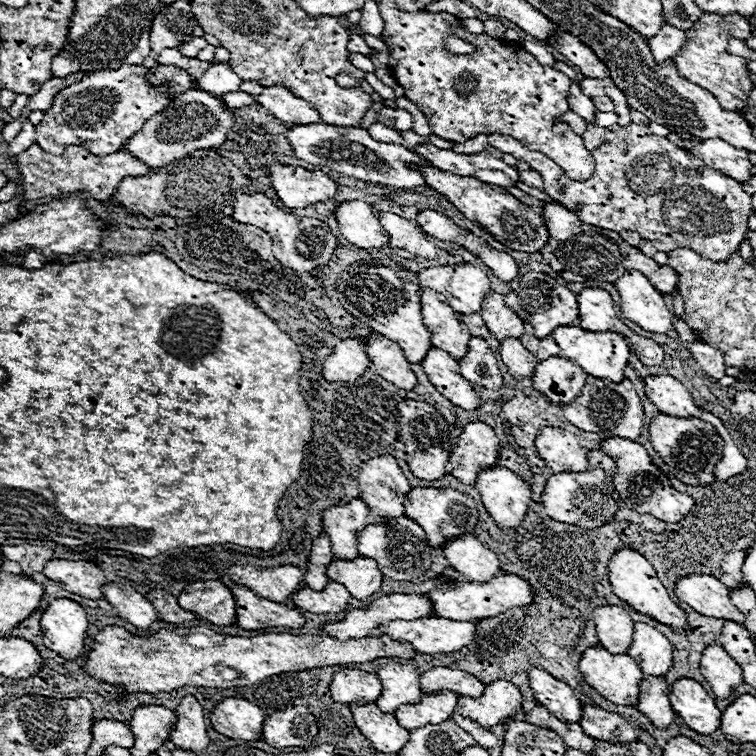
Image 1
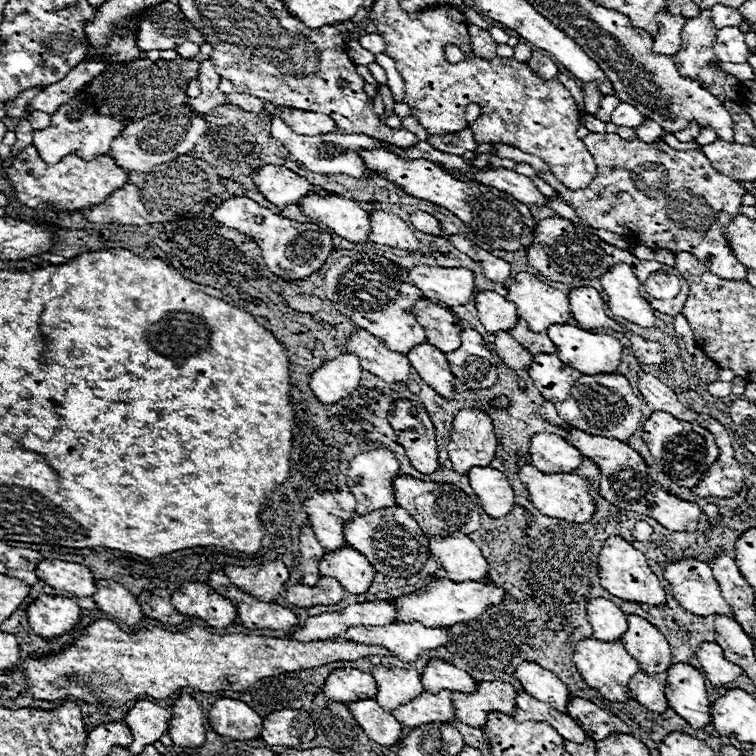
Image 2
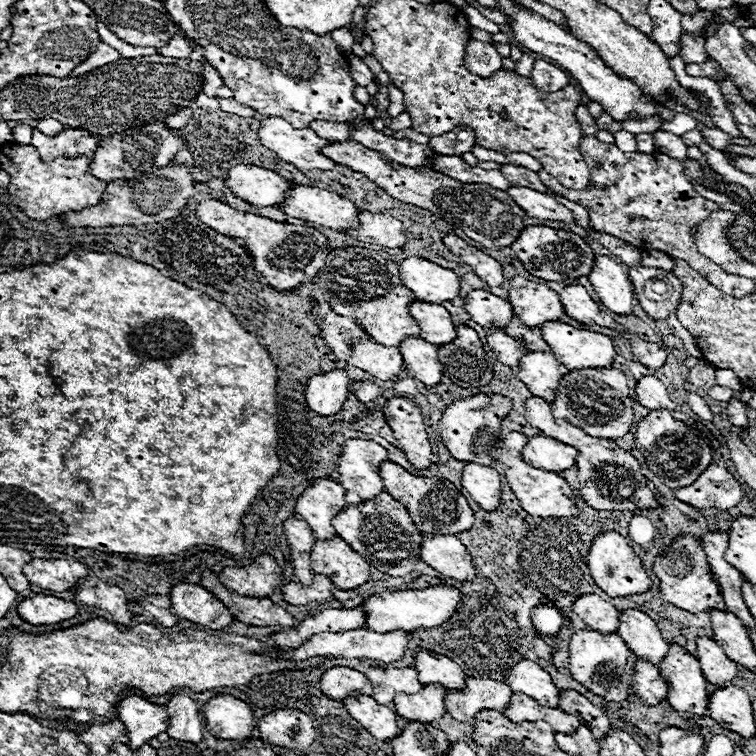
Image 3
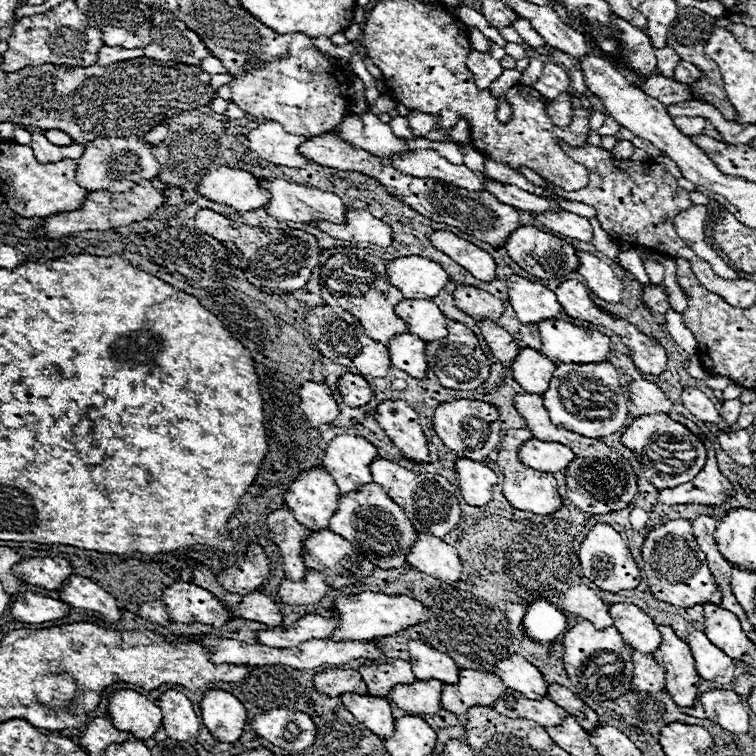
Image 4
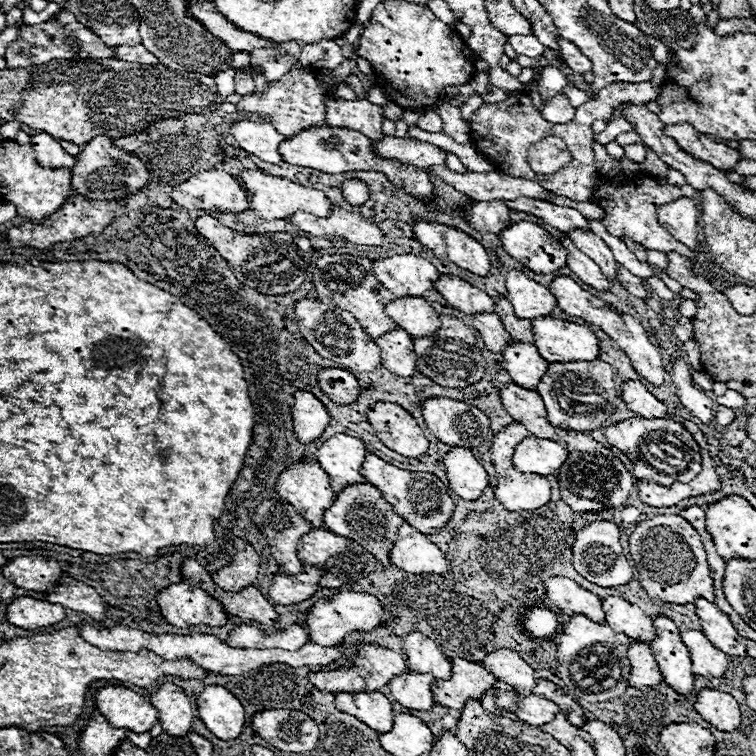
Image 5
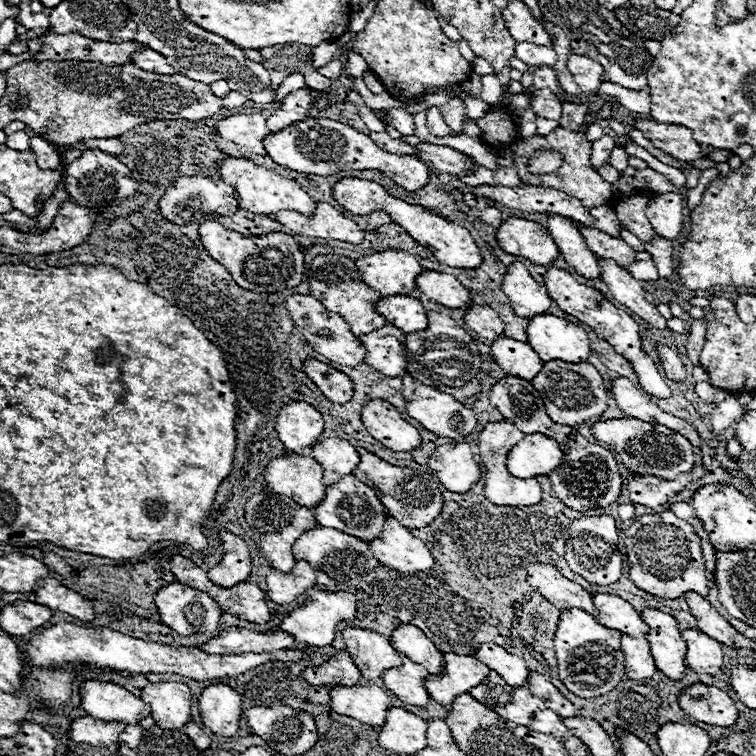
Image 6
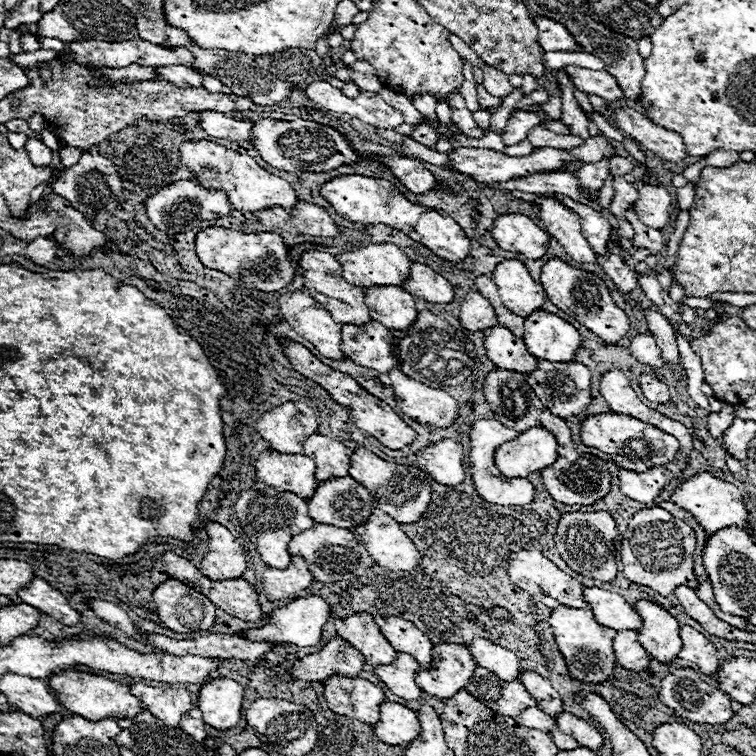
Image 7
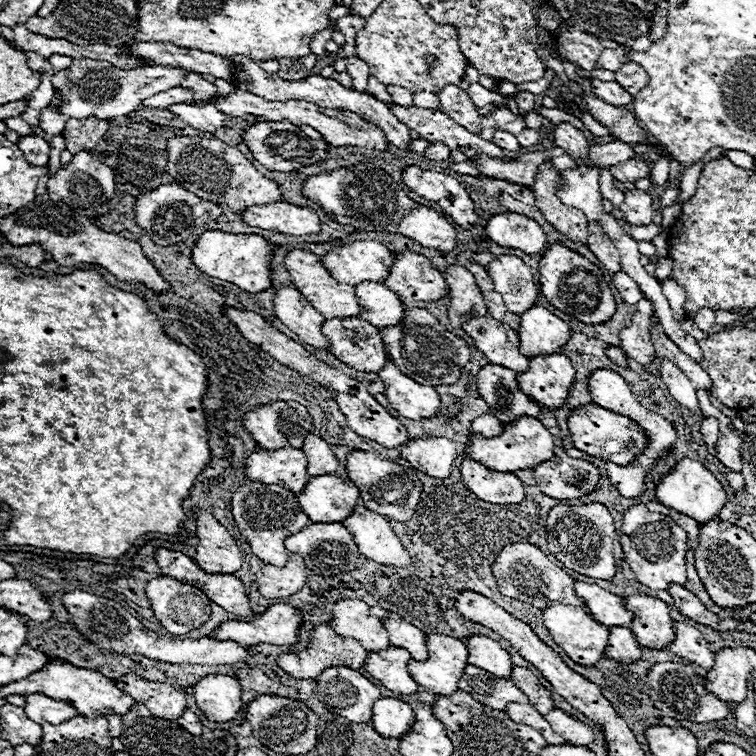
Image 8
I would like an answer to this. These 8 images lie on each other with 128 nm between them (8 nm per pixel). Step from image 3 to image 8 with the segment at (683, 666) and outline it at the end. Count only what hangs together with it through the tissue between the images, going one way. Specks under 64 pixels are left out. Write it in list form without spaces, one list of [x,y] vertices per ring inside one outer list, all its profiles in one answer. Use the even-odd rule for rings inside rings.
[[[628,596],[624,598],[624,608],[634,612],[630,630],[634,632],[640,646],[646,648],[666,648],[674,640],[672,618],[668,614],[668,604],[652,596]]]

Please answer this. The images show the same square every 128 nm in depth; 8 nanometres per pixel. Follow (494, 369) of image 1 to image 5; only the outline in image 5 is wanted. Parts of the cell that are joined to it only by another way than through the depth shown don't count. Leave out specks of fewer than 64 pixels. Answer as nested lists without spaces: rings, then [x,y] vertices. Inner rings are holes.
[[[440,314],[440,324],[442,326],[438,328],[438,332],[424,336],[424,338],[412,338],[418,372],[422,372],[430,380],[434,380],[436,384],[442,384],[446,388],[466,388],[466,386],[478,382],[484,372],[484,358],[482,358],[482,350],[478,348],[476,336],[456,316]]]

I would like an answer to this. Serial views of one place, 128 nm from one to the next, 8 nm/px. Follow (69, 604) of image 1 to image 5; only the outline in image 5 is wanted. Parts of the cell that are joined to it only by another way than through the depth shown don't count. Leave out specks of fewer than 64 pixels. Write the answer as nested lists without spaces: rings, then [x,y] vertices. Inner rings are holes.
[[[20,596],[8,606],[6,620],[10,624],[14,624],[16,628],[36,630],[36,628],[52,626],[52,624],[64,620],[64,608],[58,604],[50,604],[46,600]]]

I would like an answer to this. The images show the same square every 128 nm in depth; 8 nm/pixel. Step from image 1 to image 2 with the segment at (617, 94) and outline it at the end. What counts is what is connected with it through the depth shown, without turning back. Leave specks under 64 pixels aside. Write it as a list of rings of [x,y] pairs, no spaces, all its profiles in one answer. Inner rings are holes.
[[[584,84],[584,86],[582,86],[582,92],[584,92],[584,104],[586,104],[586,112],[596,114],[596,112],[598,112],[600,98],[602,98],[602,96],[598,96],[596,84]]]

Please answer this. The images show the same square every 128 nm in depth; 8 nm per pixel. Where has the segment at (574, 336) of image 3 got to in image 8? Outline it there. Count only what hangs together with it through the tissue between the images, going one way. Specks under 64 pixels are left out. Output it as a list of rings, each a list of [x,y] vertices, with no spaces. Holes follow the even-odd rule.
[[[532,306],[520,316],[518,334],[520,352],[528,358],[550,354],[570,340],[568,324],[542,306]]]

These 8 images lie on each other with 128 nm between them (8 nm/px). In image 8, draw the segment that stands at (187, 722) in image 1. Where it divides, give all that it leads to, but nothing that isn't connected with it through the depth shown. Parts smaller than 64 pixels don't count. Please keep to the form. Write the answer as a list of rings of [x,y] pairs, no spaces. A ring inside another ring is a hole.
[[[136,674],[120,676],[114,682],[122,692],[134,696],[136,702],[144,704],[150,712],[154,712],[154,716],[162,716],[164,720],[174,720],[186,710],[184,692],[170,684],[150,682]]]

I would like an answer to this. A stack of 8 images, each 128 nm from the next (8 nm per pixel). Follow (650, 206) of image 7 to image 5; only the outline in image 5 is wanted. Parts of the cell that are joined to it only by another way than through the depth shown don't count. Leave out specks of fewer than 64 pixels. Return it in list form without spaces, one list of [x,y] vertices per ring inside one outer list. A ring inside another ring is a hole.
[[[678,198],[670,204],[658,208],[658,222],[666,228],[676,240],[688,248],[696,248],[696,228],[698,228],[698,210],[690,198]]]

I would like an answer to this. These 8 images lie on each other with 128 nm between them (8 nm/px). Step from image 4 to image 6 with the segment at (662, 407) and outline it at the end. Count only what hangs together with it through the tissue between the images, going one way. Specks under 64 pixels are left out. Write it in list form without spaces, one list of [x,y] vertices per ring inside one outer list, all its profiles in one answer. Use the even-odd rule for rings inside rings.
[[[620,376],[620,378],[612,380],[610,392],[612,392],[612,398],[616,400],[616,406],[626,416],[646,420],[646,422],[654,422],[654,424],[662,424],[662,426],[666,426],[670,430],[676,430],[678,434],[686,436],[694,448],[700,448],[702,440],[700,440],[698,432],[694,430],[694,426],[688,424],[682,418],[676,418],[672,414],[662,412],[638,384],[634,386],[634,382]],[[692,468],[688,474],[680,474],[674,480],[662,480],[656,476],[644,476],[644,474],[628,474],[626,476],[626,490],[630,494],[630,500],[634,504],[642,504],[648,508],[656,508],[660,504],[666,504],[670,496],[678,494],[688,482],[698,480],[704,476],[704,468]]]

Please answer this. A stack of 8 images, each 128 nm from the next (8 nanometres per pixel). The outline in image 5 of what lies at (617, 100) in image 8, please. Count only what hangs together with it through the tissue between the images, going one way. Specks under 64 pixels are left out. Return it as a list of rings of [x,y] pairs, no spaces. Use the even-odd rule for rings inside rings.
[[[560,38],[560,44],[558,46],[562,48],[562,58],[564,58],[566,66],[572,68],[576,74],[582,76],[584,72],[590,72],[592,70],[592,62],[582,52],[578,52],[578,48],[574,48],[574,44],[568,44],[568,40],[562,40]]]

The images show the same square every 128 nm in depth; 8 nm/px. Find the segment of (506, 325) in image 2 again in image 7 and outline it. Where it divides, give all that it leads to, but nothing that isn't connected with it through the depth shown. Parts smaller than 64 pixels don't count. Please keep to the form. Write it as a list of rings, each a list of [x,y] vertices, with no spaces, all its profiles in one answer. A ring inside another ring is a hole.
[[[410,262],[410,276],[404,280],[402,290],[434,304],[446,304],[454,298],[452,284],[420,262]]]

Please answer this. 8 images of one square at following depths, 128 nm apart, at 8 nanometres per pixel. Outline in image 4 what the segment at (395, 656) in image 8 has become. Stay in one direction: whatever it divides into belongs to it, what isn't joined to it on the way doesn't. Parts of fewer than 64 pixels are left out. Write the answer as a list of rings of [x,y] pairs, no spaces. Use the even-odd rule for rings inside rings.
[[[416,680],[414,684],[396,684],[392,688],[392,700],[400,710],[412,714],[436,714],[440,706],[440,680]]]

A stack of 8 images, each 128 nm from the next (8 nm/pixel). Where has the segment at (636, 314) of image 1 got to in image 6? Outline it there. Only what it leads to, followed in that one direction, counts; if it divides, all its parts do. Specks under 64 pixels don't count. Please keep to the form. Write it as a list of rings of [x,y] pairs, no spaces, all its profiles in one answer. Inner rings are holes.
[[[550,214],[548,216],[548,232],[552,234],[556,246],[560,248],[560,256],[584,278],[598,278],[600,276],[600,264],[594,258],[594,254],[588,250],[578,226],[560,216]]]

